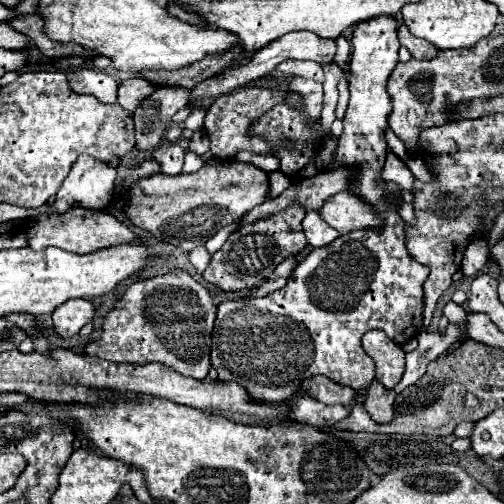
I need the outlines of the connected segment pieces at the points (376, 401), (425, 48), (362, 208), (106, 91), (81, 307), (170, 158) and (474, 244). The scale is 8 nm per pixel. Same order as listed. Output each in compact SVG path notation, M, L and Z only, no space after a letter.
M374 382L374 386L368 390L364 408L368 410L370 418L376 424L388 424L394 418L394 398L396 398L394 390L388 390L382 384Z
M404 24L398 28L398 40L400 40L400 44L406 46L406 48L412 52L412 56L416 56L418 60L428 60L428 58L436 56L436 48L434 48L432 44L428 44L426 40L420 40L420 38L412 36Z
M348 190L328 198L320 208L320 214L324 222L340 234L350 234L354 230L380 230L384 226L384 218L374 210L374 206Z
M80 68L80 70L74 70L68 78L70 78L72 90L76 90L80 94L96 96L104 104L114 104L116 98L118 98L116 80L110 78L104 70Z
M74 298L54 310L54 330L62 338L72 338L80 332L86 322L92 322L94 306L84 298Z
M162 144L150 156L162 164L166 174L174 174L176 176L176 174L182 172L184 148L180 148L178 144Z
M476 238L468 244L460 270L464 272L464 276L472 278L484 270L488 260L490 260L490 248L488 248L486 238Z

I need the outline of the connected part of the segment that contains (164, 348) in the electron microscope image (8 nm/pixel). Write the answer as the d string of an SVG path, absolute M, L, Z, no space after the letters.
M176 270L164 276L156 276L156 278L128 286L124 296L104 316L102 336L86 344L82 354L98 356L112 362L134 362L134 364L160 362L184 376L190 376L194 380L204 380L210 370L210 344L212 344L210 336L212 336L214 320L216 320L216 306L212 304L210 292L184 270Z

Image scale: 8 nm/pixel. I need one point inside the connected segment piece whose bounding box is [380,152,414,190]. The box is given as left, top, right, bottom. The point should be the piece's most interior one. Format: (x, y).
(395, 170)

